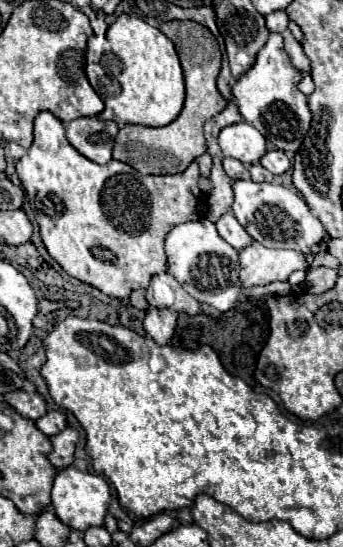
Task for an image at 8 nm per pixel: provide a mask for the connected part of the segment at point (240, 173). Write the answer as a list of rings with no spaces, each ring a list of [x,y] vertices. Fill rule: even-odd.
[[[223,159],[223,169],[225,169],[225,173],[233,181],[237,181],[237,179],[249,179],[247,167],[241,161],[237,161],[237,159]]]

